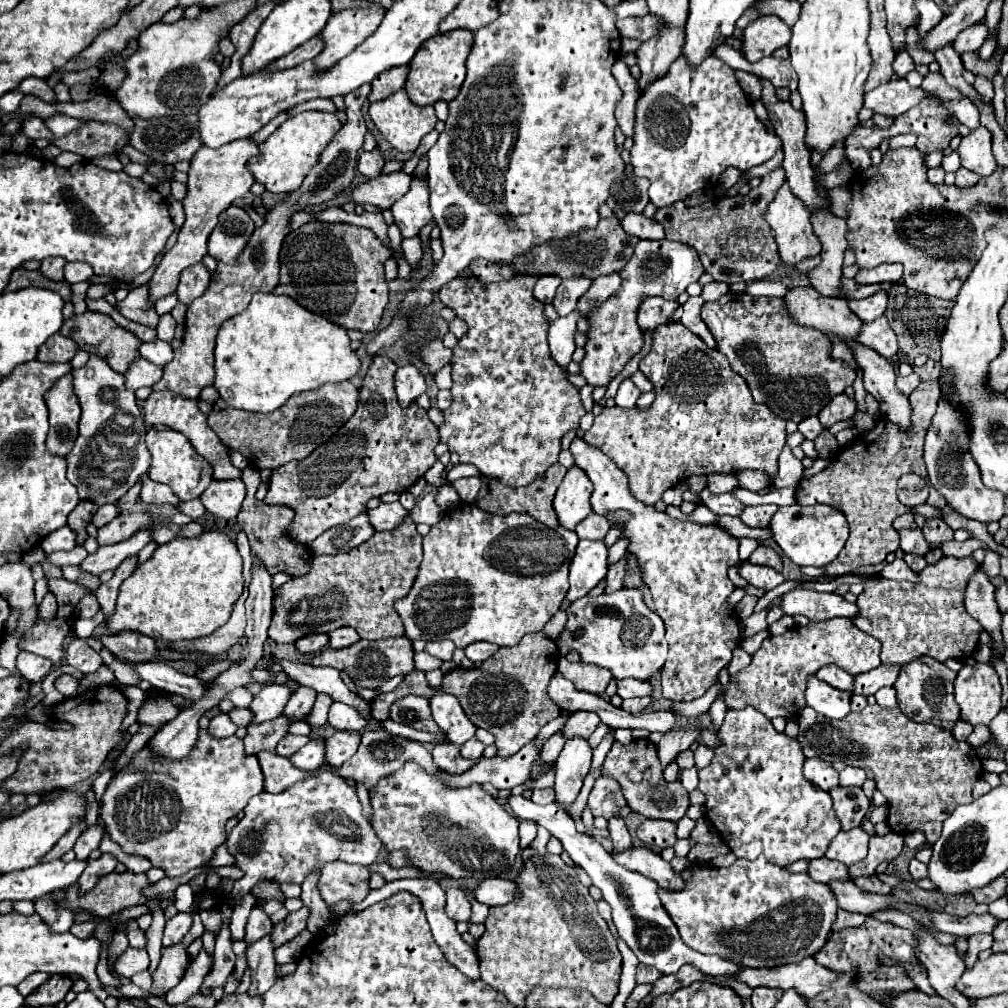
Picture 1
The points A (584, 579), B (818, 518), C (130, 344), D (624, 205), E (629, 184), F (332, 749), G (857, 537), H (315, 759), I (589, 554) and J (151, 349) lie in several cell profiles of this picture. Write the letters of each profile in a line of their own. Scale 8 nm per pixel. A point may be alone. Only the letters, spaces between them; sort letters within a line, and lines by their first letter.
A I
B
C
D E
F
G
H
J

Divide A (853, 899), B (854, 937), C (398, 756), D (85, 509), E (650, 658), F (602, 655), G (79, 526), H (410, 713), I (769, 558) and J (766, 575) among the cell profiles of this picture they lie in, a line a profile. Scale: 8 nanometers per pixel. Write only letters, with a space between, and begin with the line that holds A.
A
B
C
D G
E F
H
I
J

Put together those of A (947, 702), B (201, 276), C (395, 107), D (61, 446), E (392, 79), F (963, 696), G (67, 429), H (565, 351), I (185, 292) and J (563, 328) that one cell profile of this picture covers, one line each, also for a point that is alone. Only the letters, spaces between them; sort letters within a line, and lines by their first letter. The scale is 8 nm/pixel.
A
B I
C
D G
E
F
H J

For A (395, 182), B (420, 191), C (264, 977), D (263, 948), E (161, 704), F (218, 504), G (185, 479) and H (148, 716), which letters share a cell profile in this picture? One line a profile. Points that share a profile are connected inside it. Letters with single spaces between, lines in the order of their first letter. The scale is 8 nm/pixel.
A
B
C D
E H
F
G

